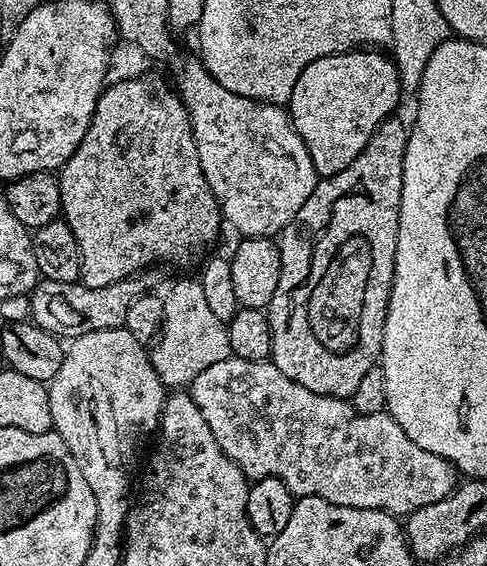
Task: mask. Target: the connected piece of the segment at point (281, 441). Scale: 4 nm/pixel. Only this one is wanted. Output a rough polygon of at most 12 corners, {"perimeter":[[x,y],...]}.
{"perimeter":[[230,355],[191,381],[248,481],[396,518],[455,466],[386,411]]}

